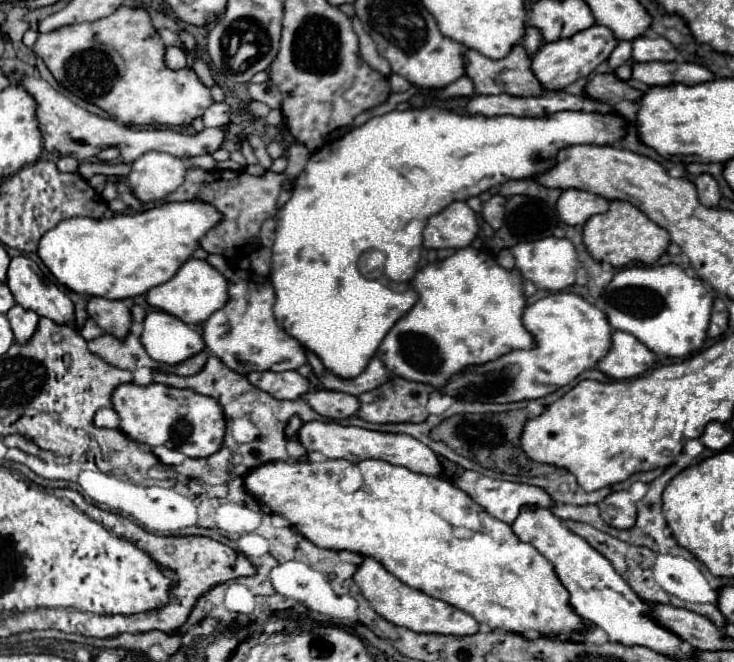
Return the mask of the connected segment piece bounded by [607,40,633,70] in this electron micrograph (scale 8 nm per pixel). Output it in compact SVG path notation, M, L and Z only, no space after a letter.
M621 40L621 42L617 44L617 48L611 52L611 56L609 56L609 60L607 60L607 66L613 70L613 68L617 68L617 66L629 62L629 60L631 60L631 52L633 52L631 42Z

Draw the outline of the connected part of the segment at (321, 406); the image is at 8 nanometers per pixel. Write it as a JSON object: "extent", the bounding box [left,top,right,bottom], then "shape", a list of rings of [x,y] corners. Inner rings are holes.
{"extent":[303,390,359,420],"shape":[[[317,390],[307,392],[303,400],[323,418],[327,420],[345,420],[351,418],[359,410],[359,398],[343,392],[331,392],[331,390]]]}

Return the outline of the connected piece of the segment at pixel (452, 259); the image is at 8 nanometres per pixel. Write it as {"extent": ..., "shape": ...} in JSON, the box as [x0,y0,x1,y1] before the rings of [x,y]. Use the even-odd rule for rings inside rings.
{"extent":[377,246,533,388],"shape":[[[473,246],[427,264],[411,280],[411,288],[419,294],[417,304],[389,330],[377,356],[389,372],[441,388],[469,364],[483,364],[511,350],[531,348],[533,336],[521,324],[525,308],[521,286],[523,278],[517,270],[501,268],[493,254]]]}

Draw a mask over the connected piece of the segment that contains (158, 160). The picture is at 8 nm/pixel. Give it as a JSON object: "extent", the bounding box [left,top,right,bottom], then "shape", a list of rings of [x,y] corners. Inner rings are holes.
{"extent":[127,152,187,202],"shape":[[[149,152],[131,164],[127,176],[129,188],[141,202],[163,200],[167,194],[177,190],[185,178],[187,166],[181,158],[165,152]]]}

